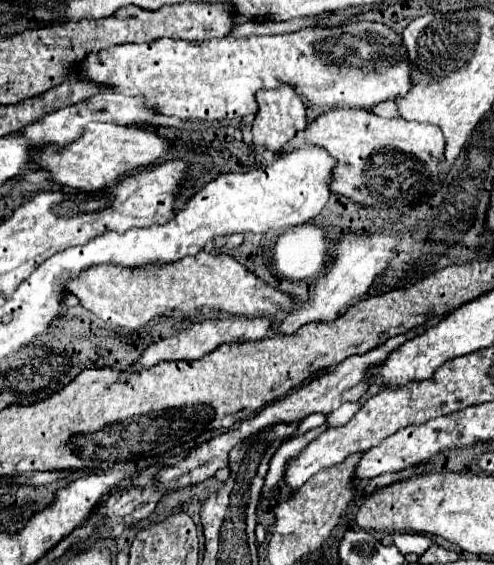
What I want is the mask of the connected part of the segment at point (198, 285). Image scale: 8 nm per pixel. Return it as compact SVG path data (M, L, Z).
M202 251L196 257L184 257L172 265L150 265L128 269L120 265L96 265L86 269L78 279L66 285L80 303L102 321L136 331L146 327L150 321L162 319L168 311L194 313L196 309L212 309L224 315L236 317L274 317L278 311L294 311L296 299L282 293L258 275L248 271L230 255L212 257Z

